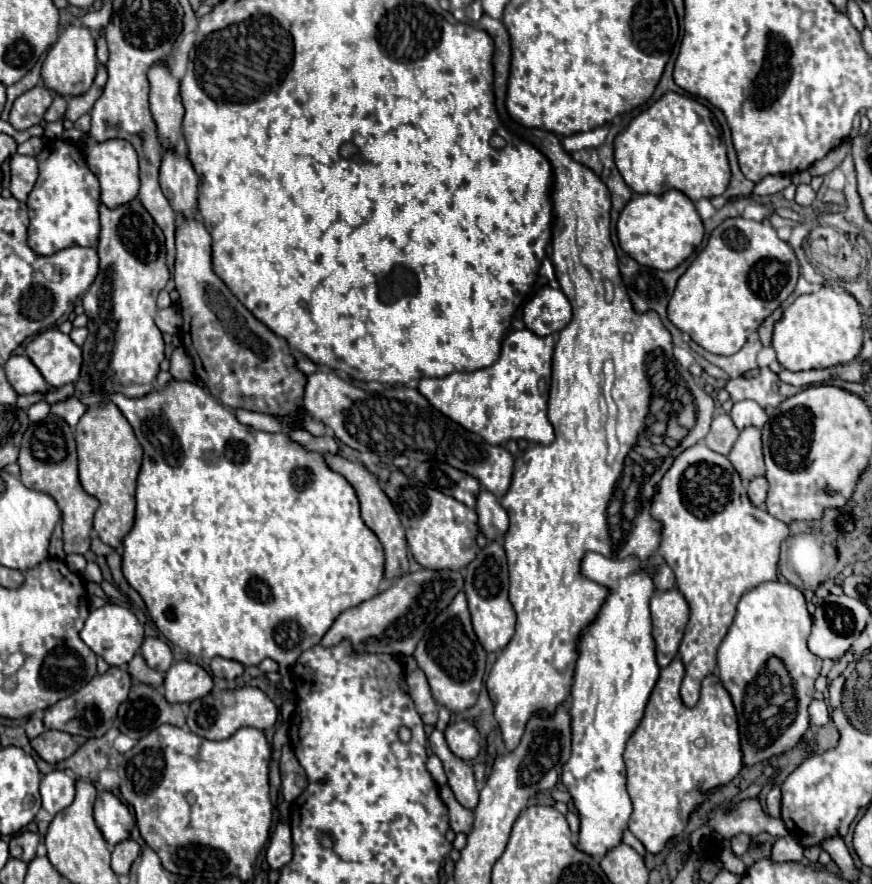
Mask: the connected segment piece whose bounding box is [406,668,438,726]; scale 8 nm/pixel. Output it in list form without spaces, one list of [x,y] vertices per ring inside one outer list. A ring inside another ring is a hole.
[[[416,668],[414,672],[410,672],[406,676],[406,682],[408,682],[410,696],[412,696],[414,704],[416,704],[416,710],[420,714],[422,722],[434,726],[436,720],[438,720],[438,706],[436,706],[436,700],[432,698],[426,674],[420,668]]]

